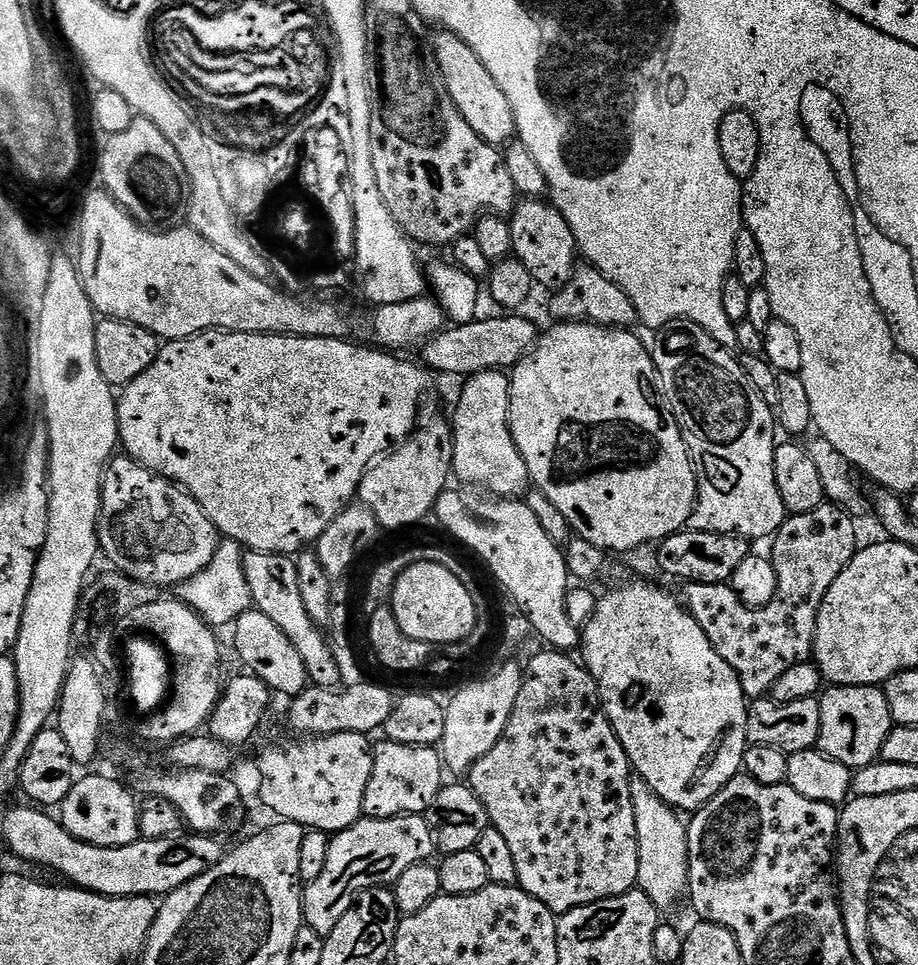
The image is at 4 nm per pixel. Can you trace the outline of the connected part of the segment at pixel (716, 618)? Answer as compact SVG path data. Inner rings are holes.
M825 502L818 510L810 510L810 514L789 515L786 520L788 544L780 544L770 552L772 565L778 574L778 590L774 598L765 608L748 608L734 594L727 583L723 584L693 584L685 583L682 603L693 618L706 630L706 638L718 650L722 659L738 674L742 682L742 690L749 698L764 698L771 693L774 682L786 674L795 664L809 663L812 647L818 626L818 612L822 606L822 598L826 598L826 590L834 586L834 578L842 574L842 570L852 561L852 555L858 550L856 544L856 524L853 513L846 509Z

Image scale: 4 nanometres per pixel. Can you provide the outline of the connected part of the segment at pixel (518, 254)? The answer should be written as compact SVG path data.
M524 198L517 203L510 213L510 223L512 226L512 256L530 270L533 281L544 288L559 290L576 273L578 264L578 249L576 239L562 214L557 210L555 203L547 202L540 198Z

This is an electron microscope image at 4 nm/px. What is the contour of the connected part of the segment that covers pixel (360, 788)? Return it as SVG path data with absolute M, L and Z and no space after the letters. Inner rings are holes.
M332 733L304 738L301 744L276 744L260 756L260 796L281 821L303 824L305 829L335 834L354 826L364 816L366 786L372 773L373 745L362 733Z

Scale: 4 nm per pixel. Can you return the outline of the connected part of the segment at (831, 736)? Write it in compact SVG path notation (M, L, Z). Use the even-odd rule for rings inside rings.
M867 684L845 688L832 686L827 690L828 693L825 691L819 697L822 710L819 751L853 770L877 763L882 746L894 727L883 687Z

